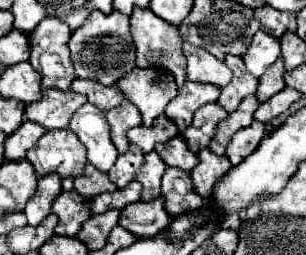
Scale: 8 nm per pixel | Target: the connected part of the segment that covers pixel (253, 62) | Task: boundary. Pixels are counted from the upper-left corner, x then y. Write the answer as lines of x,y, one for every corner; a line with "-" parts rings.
258,31
248,47
248,53
244,55
244,63
254,77
260,77
278,57
280,57
280,41
264,31

